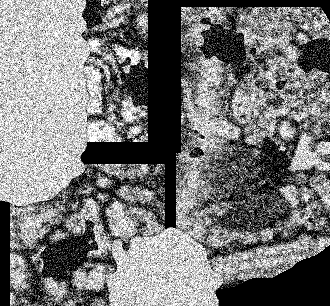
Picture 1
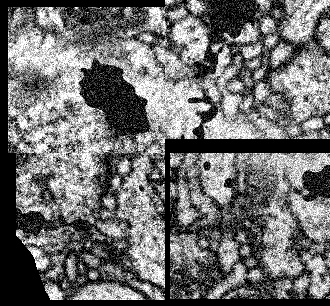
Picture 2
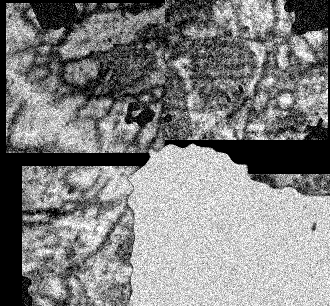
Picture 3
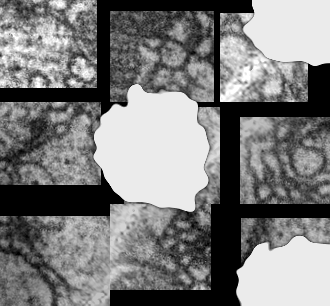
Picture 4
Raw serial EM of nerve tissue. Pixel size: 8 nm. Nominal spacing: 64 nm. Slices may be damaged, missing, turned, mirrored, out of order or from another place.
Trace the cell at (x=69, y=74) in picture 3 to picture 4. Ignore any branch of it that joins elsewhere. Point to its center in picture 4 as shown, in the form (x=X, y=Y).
(x=231, y=50)

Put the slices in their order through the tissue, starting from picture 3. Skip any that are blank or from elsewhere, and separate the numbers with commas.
3, 1, 2, 4

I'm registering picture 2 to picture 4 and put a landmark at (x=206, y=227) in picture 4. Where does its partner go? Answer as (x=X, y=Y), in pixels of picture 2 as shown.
(x=276, y=232)

